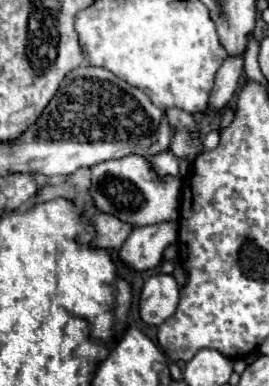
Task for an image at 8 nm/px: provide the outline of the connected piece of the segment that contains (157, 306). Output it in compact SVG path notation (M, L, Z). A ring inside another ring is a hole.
M172 274L152 276L140 296L140 316L146 324L162 324L176 312L180 302L180 286Z

